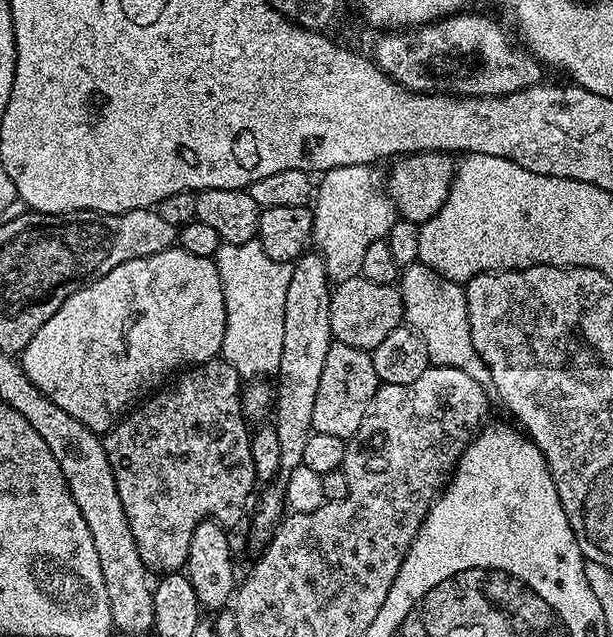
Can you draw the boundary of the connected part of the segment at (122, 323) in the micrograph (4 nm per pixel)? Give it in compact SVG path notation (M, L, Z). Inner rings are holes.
M175 247L160 251L160 255L148 255L144 259L128 259L128 263L120 263L120 267L112 267L108 275L95 277L89 285L77 289L71 297L64 299L60 311L56 311L56 315L52 315L52 319L48 319L48 323L44 323L44 327L40 327L36 335L32 335L32 343L28 343L28 347L20 354L20 364L28 379L32 379L32 383L36 383L36 387L44 391L44 395L48 395L52 403L56 403L56 407L68 411L68 415L72 415L75 419L80 419L80 423L84 423L84 427L88 427L94 433L105 435L143 398L153 394L163 384L162 377L168 376L173 369L181 370L183 367L203 365L206 361L215 360L222 352L225 326L224 291L218 268L214 266L213 260L200 255L188 255L188 251Z

